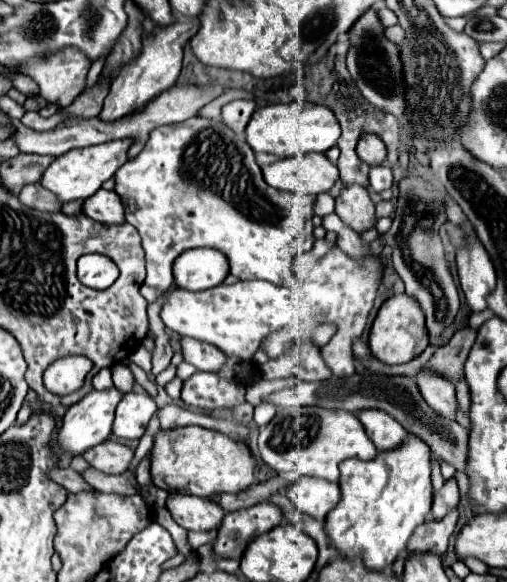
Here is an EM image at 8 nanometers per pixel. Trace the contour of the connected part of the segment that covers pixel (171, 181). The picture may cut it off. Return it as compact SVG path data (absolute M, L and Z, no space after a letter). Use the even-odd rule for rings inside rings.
M189 118L181 124L155 128L145 144L145 148L129 162L125 162L115 172L115 192L125 204L125 222L137 228L145 258L147 258L147 284L159 290L165 290L173 284L173 260L189 248L217 248L221 250L231 264L231 274L241 280L267 280L289 292L287 306L287 324L283 328L292 328L293 322L303 324L309 315L319 322L335 322L337 334L327 346L321 348L327 366L333 370L333 376L345 378L355 374L351 342L361 336L377 288L383 278L383 266L377 258L365 256L363 260L353 260L349 254L329 254L329 260L309 260L307 250L313 248L313 196L301 196L293 192L273 190L261 176L261 168L255 162L255 152L249 144L241 142L229 128L221 122L209 118Z

